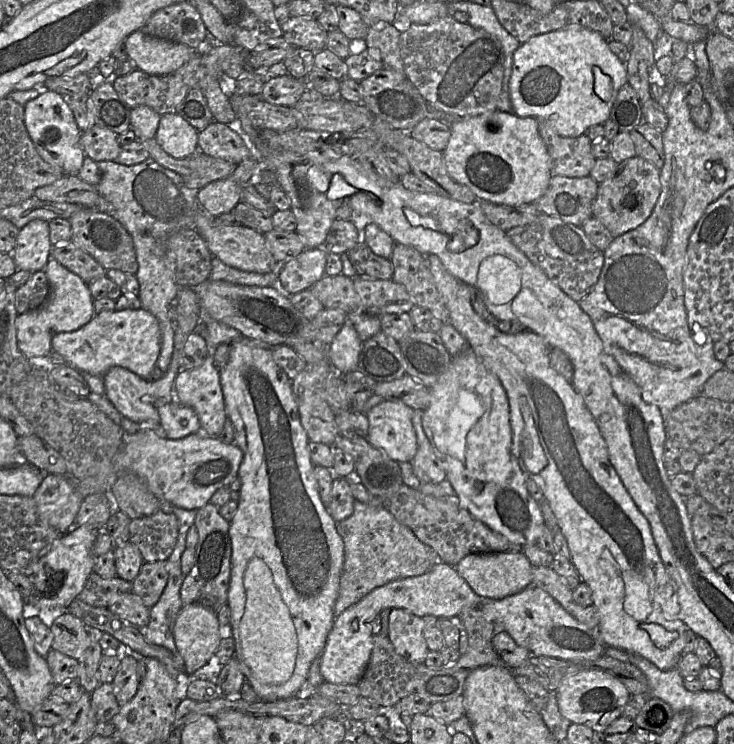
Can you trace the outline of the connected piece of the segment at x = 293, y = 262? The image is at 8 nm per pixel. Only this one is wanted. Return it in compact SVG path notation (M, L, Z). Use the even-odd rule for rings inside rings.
M323 247L306 248L298 256L280 264L278 287L287 295L309 289L325 276L327 253Z

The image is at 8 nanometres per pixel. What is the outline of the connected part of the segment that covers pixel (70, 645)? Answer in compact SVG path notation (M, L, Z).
M68 611L51 617L52 649L79 660L90 643L90 631L82 620Z

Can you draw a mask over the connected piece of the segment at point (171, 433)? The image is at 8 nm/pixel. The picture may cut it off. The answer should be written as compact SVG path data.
M177 400L158 407L159 431L171 440L180 440L201 432L199 419L194 410Z

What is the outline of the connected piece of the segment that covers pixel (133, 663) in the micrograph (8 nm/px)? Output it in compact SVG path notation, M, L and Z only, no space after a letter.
M132 655L121 657L116 676L111 684L118 703L123 706L136 695L141 679L138 675L139 661Z

